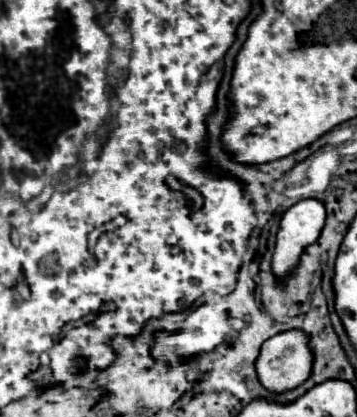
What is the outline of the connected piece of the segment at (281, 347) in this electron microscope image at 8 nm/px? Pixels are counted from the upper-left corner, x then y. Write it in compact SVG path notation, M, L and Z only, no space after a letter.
M290 329L262 343L260 355L256 359L256 371L262 387L266 387L270 393L286 393L292 391L294 387L300 387L310 377L310 363L314 363L314 355L310 355L306 339L310 339L306 331Z

